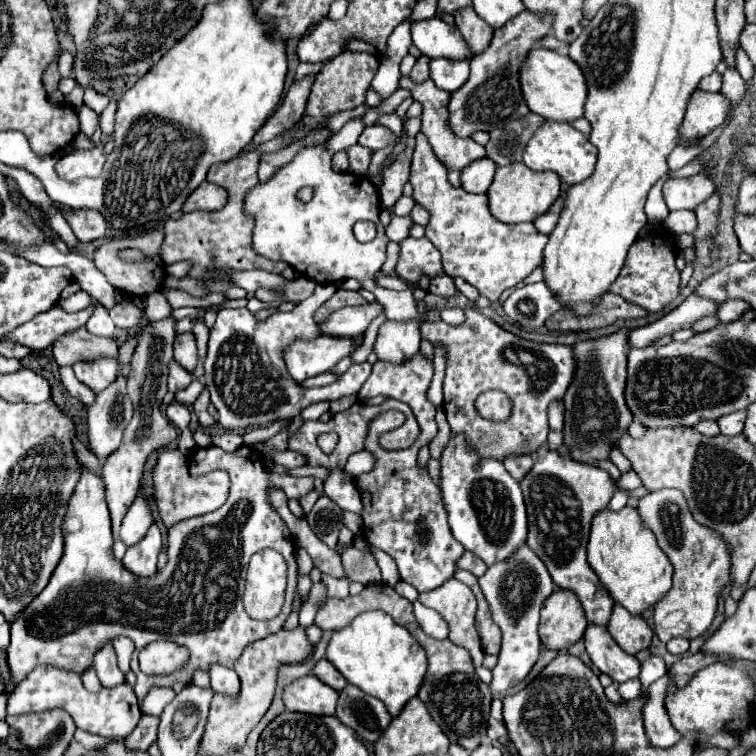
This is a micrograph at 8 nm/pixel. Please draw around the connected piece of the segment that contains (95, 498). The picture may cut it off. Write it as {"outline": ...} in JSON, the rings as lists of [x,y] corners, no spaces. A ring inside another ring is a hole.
{"outline":[[[218,446],[198,448],[190,456],[192,476],[198,476],[198,466],[208,466],[208,472],[226,470],[230,474],[230,500],[226,506],[208,514],[208,528],[192,528],[192,522],[188,522],[188,528],[170,528],[168,564],[148,580],[134,580],[134,576],[116,562],[102,478],[88,466],[82,466],[80,482],[68,502],[62,524],[64,556],[52,572],[44,592],[36,596],[12,624],[12,642],[8,648],[12,684],[20,684],[40,664],[84,674],[92,668],[94,654],[104,648],[104,644],[112,638],[128,636],[137,648],[130,668],[136,675],[134,693],[140,704],[152,686],[172,688],[174,682],[190,684],[196,670],[210,672],[214,664],[232,668],[248,644],[282,628],[290,614],[296,586],[296,560],[292,552],[296,544],[292,542],[292,534],[284,520],[268,504],[266,484],[268,480],[274,480],[288,498],[301,498],[314,489],[313,477],[278,472],[268,476],[264,472],[264,458],[250,446],[242,446],[234,452],[224,452]],[[264,548],[272,548],[284,556],[288,566],[288,586],[282,612],[272,620],[254,620],[244,612],[242,592],[250,556]],[[156,638],[186,646],[190,650],[190,668],[166,678],[144,676],[139,668],[138,654]]]}

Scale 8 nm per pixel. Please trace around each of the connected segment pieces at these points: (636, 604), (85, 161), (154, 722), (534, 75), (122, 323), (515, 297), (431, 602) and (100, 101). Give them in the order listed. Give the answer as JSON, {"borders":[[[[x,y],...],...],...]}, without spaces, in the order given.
{"borders":[[[[624,506],[620,512],[602,510],[592,520],[588,564],[608,590],[610,598],[634,616],[640,616],[642,612],[658,604],[668,594],[672,584],[670,560],[658,548],[652,532],[642,526],[636,508],[630,506]]],[[[100,148],[88,150],[88,152],[72,152],[64,154],[56,162],[56,174],[62,180],[76,180],[82,176],[98,176],[104,166],[104,154]]],[[[142,714],[136,730],[132,732],[132,736],[128,736],[124,742],[130,746],[130,748],[136,748],[136,750],[142,750],[146,752],[154,742],[156,742],[156,732],[158,732],[158,718],[156,716],[146,716]]],[[[534,48],[528,52],[520,66],[520,88],[530,112],[540,114],[554,122],[572,122],[582,116],[586,102],[586,84],[580,68],[568,56],[560,56],[556,50]]],[[[124,300],[124,302],[118,302],[114,308],[108,310],[110,316],[112,316],[112,322],[116,324],[116,328],[134,328],[142,322],[144,314],[142,310],[132,302],[132,300]]],[[[538,282],[516,288],[502,304],[502,308],[506,316],[522,328],[538,330],[556,310],[560,310],[560,304],[552,300],[552,292],[548,292],[548,286],[544,282]]],[[[452,578],[432,592],[422,592],[418,596],[418,600],[422,604],[426,604],[428,608],[436,610],[448,622],[448,628],[450,628],[448,640],[466,648],[470,652],[472,664],[476,668],[482,666],[484,652],[482,652],[478,634],[474,628],[476,598],[474,598],[472,590],[466,584]]],[[[92,86],[90,88],[86,88],[86,94],[84,94],[84,104],[88,106],[88,108],[92,108],[94,112],[102,112],[106,106],[108,106],[108,96],[104,96],[104,94],[98,94]]]]}

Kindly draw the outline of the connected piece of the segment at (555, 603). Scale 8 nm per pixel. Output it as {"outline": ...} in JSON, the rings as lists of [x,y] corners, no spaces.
{"outline":[[[554,590],[540,610],[540,640],[550,650],[562,650],[578,642],[588,626],[580,600],[570,590]]]}

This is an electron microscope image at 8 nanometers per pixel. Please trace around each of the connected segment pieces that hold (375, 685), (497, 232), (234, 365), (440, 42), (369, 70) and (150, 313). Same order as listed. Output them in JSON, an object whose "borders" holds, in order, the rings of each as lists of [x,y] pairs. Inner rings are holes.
{"borders":[[[[380,610],[360,614],[348,626],[334,630],[326,658],[350,684],[382,700],[390,716],[398,716],[404,704],[418,694],[426,672],[426,654],[416,638]]],[[[422,134],[416,136],[410,184],[414,186],[414,200],[430,212],[426,238],[440,250],[442,266],[448,276],[464,278],[490,302],[498,302],[506,288],[516,286],[540,266],[548,238],[536,232],[534,224],[504,224],[496,220],[488,212],[486,194],[470,194],[462,188],[452,188],[446,170],[436,160]]],[[[318,284],[314,290],[314,296],[302,300],[292,312],[274,312],[272,316],[268,316],[266,320],[258,320],[248,308],[240,308],[240,310],[220,310],[214,328],[210,330],[210,342],[208,342],[208,354],[204,360],[204,384],[210,392],[210,402],[216,406],[218,410],[218,422],[230,430],[230,432],[240,432],[246,430],[248,426],[252,428],[260,428],[260,426],[268,426],[280,418],[296,418],[300,414],[302,408],[306,408],[312,402],[318,400],[338,400],[344,396],[356,396],[362,388],[362,384],[366,382],[366,378],[370,376],[372,366],[368,362],[362,364],[352,364],[334,384],[324,386],[324,388],[304,388],[300,386],[296,380],[290,378],[288,368],[284,364],[284,350],[294,344],[296,340],[314,340],[318,338],[318,326],[314,322],[314,312],[316,308],[320,308],[328,296],[332,296],[336,292],[334,284]]],[[[428,18],[422,22],[414,22],[412,24],[412,42],[428,58],[440,58],[440,56],[450,58],[450,60],[464,60],[464,58],[470,60],[472,58],[472,56],[468,56],[468,46],[464,44],[464,38],[460,36],[458,28],[446,24],[440,18]]],[[[342,52],[336,58],[332,58],[316,76],[314,86],[312,86],[312,94],[308,98],[306,104],[306,114],[302,116],[302,122],[310,124],[312,130],[318,130],[324,126],[324,120],[336,112],[342,110],[350,110],[356,108],[360,104],[364,104],[364,92],[370,86],[372,78],[378,72],[378,60],[376,56],[368,54],[368,52]]],[[[152,292],[146,296],[144,314],[148,320],[162,320],[162,318],[170,316],[170,312],[172,312],[172,308],[162,292]]]]}

